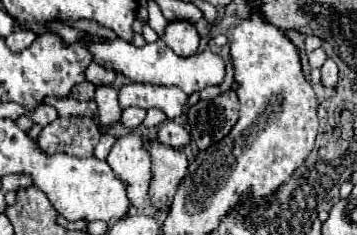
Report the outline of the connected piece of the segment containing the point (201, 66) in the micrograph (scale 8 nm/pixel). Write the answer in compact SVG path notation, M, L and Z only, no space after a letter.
M160 38L154 44L146 44L144 48L136 48L132 42L126 40L104 40L104 42L94 42L90 44L90 52L94 54L94 62L112 68L124 76L128 76L134 82L144 82L144 84L160 84L160 86L178 86L186 94L200 92L206 86L218 86L224 80L224 62L218 54L212 54L210 50L204 50L196 56L190 58L180 58L176 56L166 42Z

